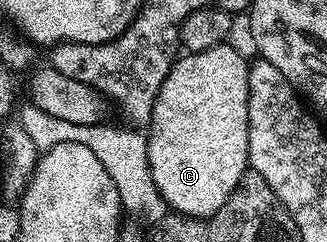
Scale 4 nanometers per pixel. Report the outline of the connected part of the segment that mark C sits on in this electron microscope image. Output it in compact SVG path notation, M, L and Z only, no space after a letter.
M228 43L212 50L186 52L179 55L168 70L168 78L156 94L152 118L146 132L148 162L152 182L173 211L184 216L209 218L228 202L228 194L236 190L236 182L248 170L248 74L250 64Z

